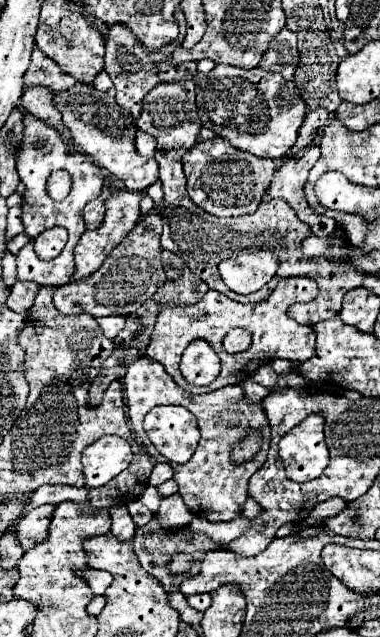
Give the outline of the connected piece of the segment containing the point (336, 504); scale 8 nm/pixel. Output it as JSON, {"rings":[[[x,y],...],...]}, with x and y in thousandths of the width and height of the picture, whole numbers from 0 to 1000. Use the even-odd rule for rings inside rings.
{"rings":[[[876,779],[871,785],[855,785],[855,788],[845,788],[839,794],[829,794],[824,804],[813,807],[808,819],[813,819],[813,823],[834,823],[839,816],[850,816],[850,813],[861,813],[861,810],[882,810],[882,807],[892,807],[892,804],[908,797],[908,791],[913,791],[913,788],[908,788],[903,782]]]}

